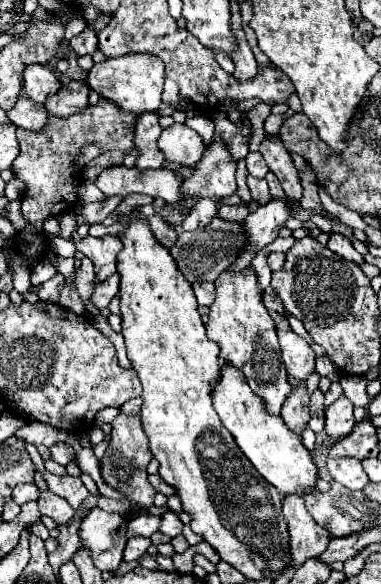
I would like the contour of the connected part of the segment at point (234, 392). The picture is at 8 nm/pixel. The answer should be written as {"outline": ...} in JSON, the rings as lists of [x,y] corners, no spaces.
{"outline":[[[231,363],[221,365],[221,375],[213,383],[213,405],[219,413],[223,425],[227,431],[235,437],[235,443],[241,447],[245,457],[253,463],[253,467],[279,489],[281,495],[305,495],[315,491],[315,479],[317,479],[317,467],[311,459],[311,453],[303,445],[301,437],[287,427],[281,415],[273,415],[267,411],[265,401],[251,391],[251,387],[245,381],[245,375],[241,369],[233,367]]]}

